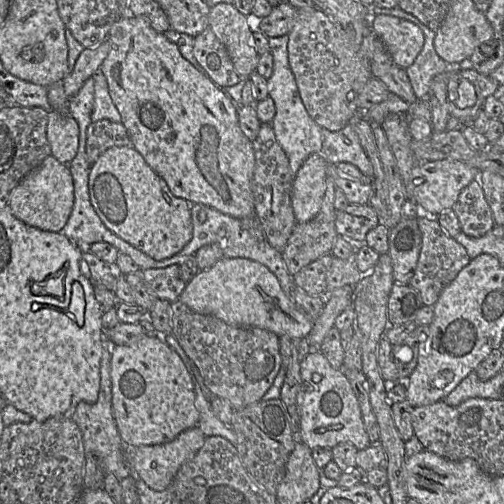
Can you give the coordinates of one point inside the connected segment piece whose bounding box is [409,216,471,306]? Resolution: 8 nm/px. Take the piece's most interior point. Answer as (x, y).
(441, 258)

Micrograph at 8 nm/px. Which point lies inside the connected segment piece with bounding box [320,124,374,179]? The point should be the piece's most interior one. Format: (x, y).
(344, 145)

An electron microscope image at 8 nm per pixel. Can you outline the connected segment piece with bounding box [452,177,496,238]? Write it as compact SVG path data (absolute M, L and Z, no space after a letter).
M479 177L461 191L452 210L458 217L462 232L470 237L482 237L496 225Z

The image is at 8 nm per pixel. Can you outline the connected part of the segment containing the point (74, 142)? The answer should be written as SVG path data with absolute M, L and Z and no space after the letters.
M48 111L46 137L51 156L60 163L69 165L75 158L79 147L79 126L70 113Z

